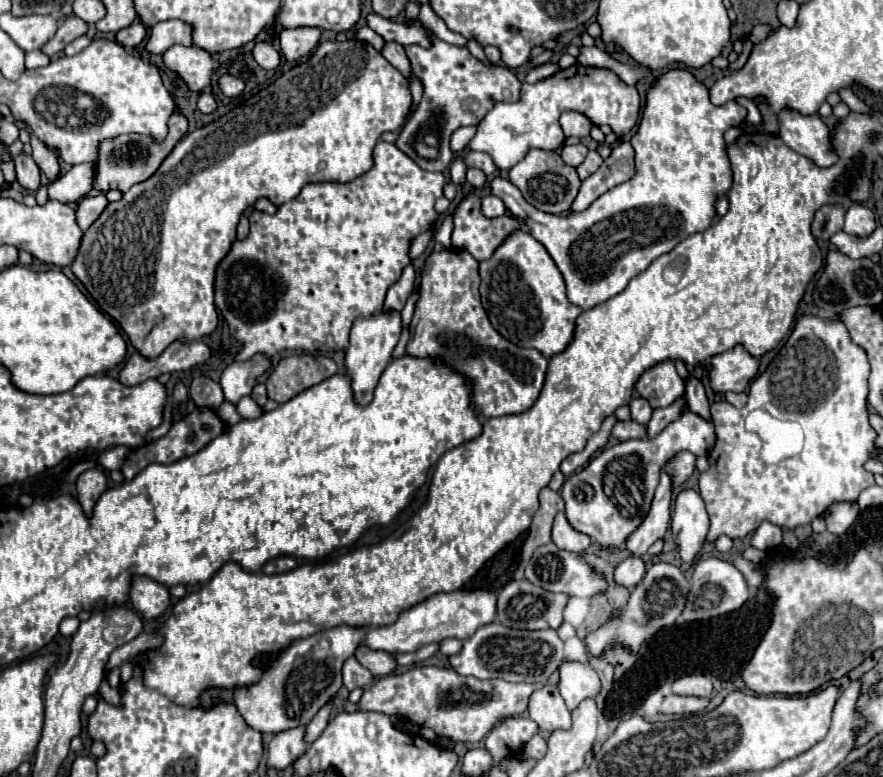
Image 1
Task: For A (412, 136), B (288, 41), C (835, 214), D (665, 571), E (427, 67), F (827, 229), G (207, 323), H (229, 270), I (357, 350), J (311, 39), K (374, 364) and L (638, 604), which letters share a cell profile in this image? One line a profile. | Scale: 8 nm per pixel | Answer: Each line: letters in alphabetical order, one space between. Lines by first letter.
A E
B J
C F
D L
G
H
I K

